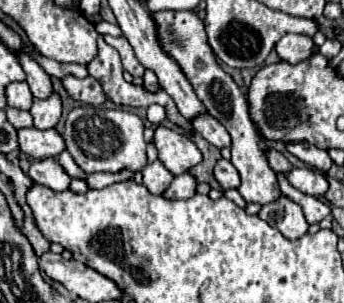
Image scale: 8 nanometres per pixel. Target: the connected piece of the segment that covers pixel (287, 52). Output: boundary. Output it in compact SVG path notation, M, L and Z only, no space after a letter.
M284 35L278 43L276 43L276 51L278 51L278 57L288 61L288 63L298 63L306 57L312 55L312 47L314 47L314 41L312 37L308 35Z

